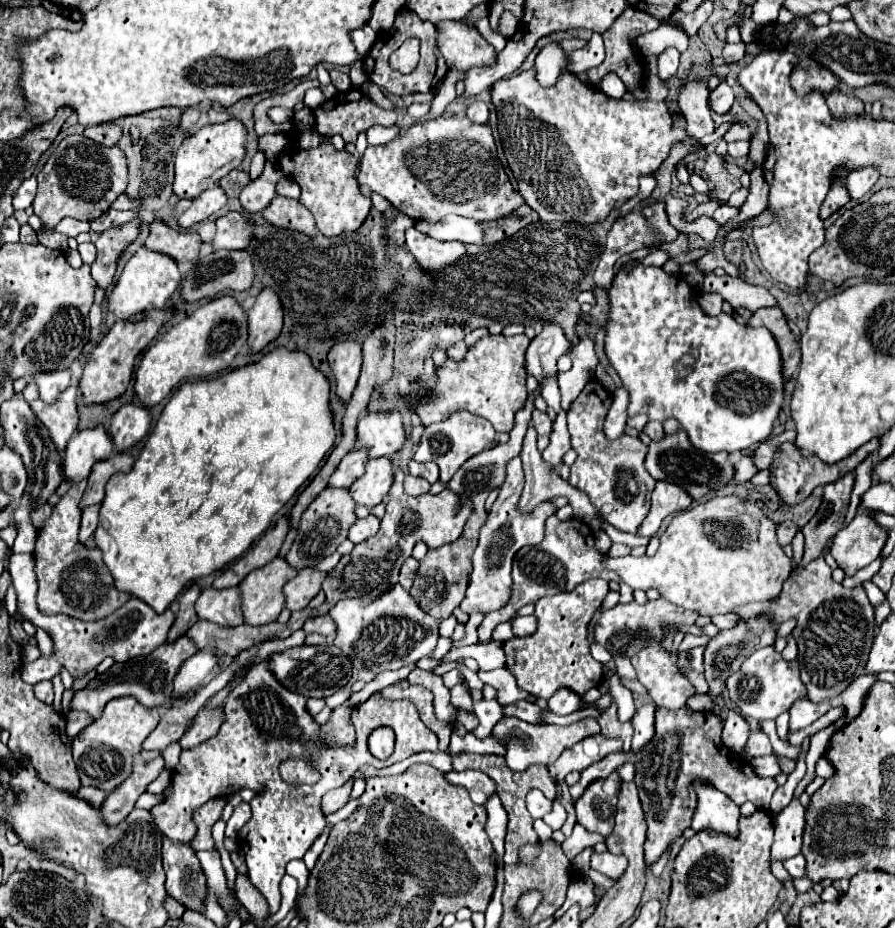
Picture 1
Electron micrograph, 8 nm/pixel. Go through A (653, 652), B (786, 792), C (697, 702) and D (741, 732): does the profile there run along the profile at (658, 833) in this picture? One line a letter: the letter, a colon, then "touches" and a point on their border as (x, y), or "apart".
A: touches (671, 709)
B: touches (771, 798)
C: touches (697, 710)
D: touches (721, 739)

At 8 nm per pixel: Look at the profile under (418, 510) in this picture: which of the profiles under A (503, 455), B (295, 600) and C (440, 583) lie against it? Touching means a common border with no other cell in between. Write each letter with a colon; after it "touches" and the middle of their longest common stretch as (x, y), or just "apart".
A: touches (456, 493)
B: touches (324, 581)
C: touches (462, 531)

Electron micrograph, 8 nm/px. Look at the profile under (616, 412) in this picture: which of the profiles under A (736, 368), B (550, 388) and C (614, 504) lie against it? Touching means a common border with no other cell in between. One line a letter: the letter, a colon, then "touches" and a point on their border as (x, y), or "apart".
A: touches (628, 400)
B: apart
C: touches (603, 422)

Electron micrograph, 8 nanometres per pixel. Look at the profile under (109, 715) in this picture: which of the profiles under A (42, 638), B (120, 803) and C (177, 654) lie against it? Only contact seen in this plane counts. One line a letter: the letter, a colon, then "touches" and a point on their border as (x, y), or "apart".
A: apart
B: touches (125, 778)
C: touches (125, 696)

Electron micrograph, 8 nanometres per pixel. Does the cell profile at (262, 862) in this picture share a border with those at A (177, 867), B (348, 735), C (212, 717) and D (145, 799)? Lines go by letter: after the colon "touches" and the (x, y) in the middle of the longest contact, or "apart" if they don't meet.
A: touches (175, 840)
B: touches (340, 743)
C: touches (212, 735)
D: touches (158, 803)

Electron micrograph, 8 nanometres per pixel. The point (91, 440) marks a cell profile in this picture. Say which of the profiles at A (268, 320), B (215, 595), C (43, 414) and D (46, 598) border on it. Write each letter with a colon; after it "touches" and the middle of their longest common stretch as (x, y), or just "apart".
A: apart
B: apart
C: touches (68, 441)
D: touches (79, 480)

